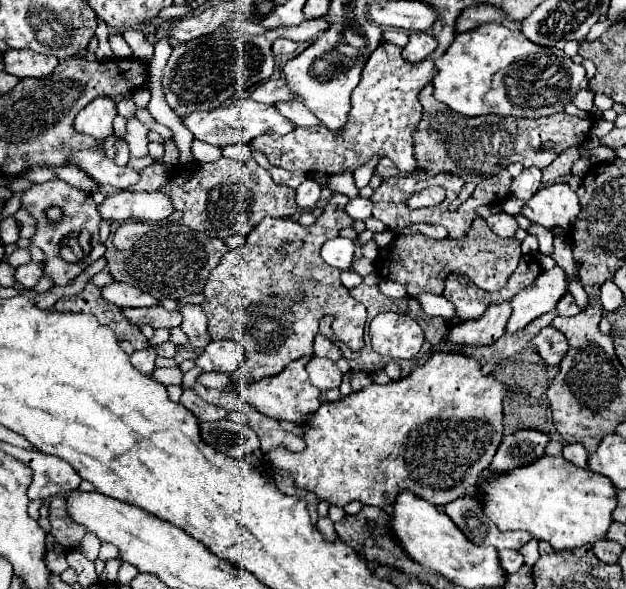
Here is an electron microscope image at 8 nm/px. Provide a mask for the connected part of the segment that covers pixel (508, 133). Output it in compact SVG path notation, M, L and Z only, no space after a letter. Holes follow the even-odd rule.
M426 85L418 95L424 111L422 119L416 127L414 139L414 157L422 173L414 173L418 179L434 177L442 171L450 171L460 175L464 181L472 179L476 185L492 177L494 173L506 169L510 163L522 163L524 167L544 169L550 165L564 149L584 145L590 137L592 119L572 117L566 113L558 113L552 117L540 119L524 119L524 117L500 117L500 115L480 115L480 117L464 117L454 113L444 103L436 101L432 95L432 85ZM544 143L552 143L550 149L542 149Z

